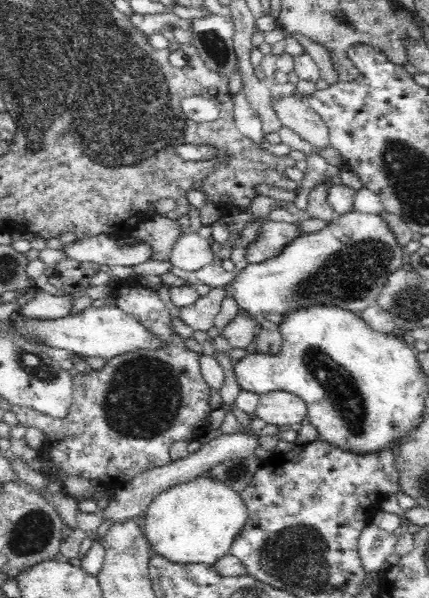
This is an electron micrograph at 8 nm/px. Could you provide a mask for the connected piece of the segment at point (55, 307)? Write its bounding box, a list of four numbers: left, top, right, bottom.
[18,290,72,319]

